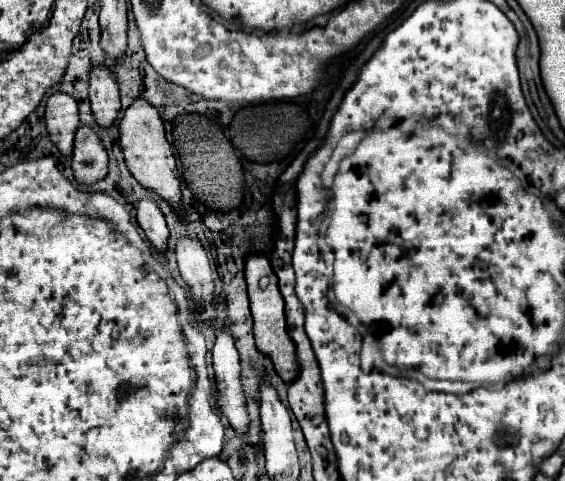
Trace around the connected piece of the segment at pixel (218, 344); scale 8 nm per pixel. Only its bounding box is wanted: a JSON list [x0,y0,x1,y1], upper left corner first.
[213,325,249,435]

